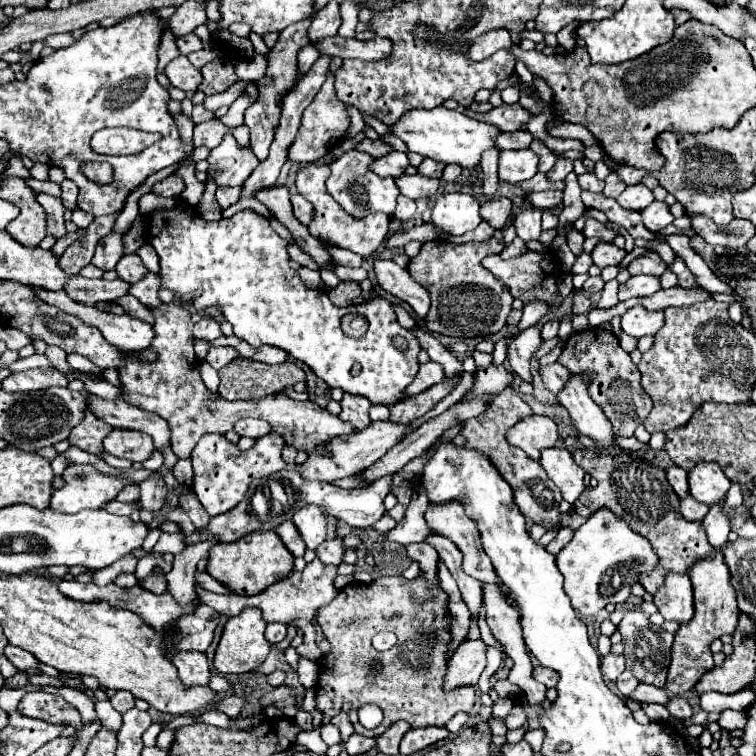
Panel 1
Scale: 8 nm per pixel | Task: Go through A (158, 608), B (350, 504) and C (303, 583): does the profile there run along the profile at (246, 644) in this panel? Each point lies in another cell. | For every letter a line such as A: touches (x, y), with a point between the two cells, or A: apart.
A: apart
B: apart
C: touches (252, 607)

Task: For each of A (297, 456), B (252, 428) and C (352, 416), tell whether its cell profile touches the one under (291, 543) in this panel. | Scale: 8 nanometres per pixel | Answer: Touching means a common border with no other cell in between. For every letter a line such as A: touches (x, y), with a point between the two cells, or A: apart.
A: apart
B: apart
C: apart

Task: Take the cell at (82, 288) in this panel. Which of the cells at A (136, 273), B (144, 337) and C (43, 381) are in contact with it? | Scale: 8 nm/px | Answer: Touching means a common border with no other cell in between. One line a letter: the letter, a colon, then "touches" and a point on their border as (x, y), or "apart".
A: touches (124, 281)
B: touches (74, 300)
C: apart

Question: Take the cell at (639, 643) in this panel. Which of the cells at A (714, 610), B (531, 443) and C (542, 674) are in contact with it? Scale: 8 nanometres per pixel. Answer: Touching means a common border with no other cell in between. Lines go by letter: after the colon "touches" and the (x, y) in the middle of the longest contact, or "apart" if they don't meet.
A: touches (670, 660)
B: apart
C: apart

